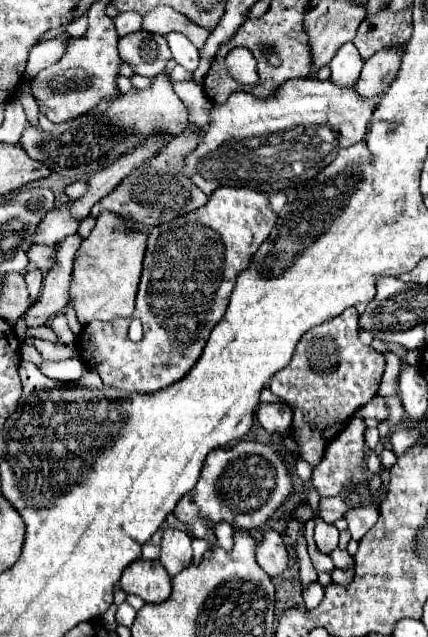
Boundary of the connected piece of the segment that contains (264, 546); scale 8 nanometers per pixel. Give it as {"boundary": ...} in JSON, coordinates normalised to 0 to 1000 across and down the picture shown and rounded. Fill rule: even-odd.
{"boundary":[[[617,835],[598,860],[598,882],[626,904],[654,904],[673,892],[673,863],[650,835]]]}

